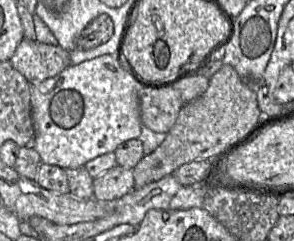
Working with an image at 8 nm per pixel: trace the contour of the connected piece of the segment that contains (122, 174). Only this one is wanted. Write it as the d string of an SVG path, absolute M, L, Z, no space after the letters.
M116 165L93 179L93 198L98 201L112 201L128 194L133 188L132 169Z

